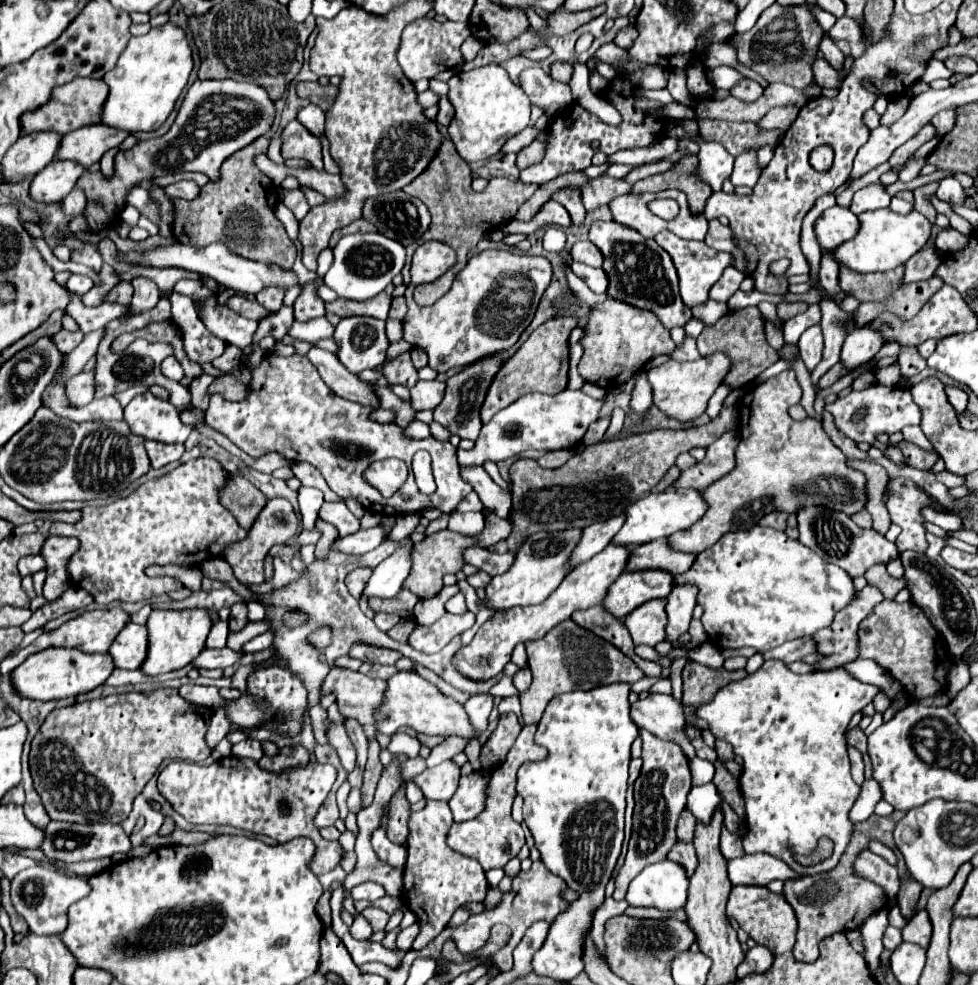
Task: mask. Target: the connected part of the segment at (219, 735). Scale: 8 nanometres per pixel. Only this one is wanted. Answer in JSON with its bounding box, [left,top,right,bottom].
[206,708,230,750]

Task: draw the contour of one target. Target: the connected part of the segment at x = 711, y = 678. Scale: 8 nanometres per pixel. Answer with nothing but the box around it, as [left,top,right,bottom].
[682,662,746,708]

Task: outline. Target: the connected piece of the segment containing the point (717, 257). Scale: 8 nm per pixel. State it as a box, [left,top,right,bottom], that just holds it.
[654,230,732,308]

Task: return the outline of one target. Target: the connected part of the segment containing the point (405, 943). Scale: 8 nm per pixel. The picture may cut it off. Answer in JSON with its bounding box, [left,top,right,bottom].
[396,924,420,950]

